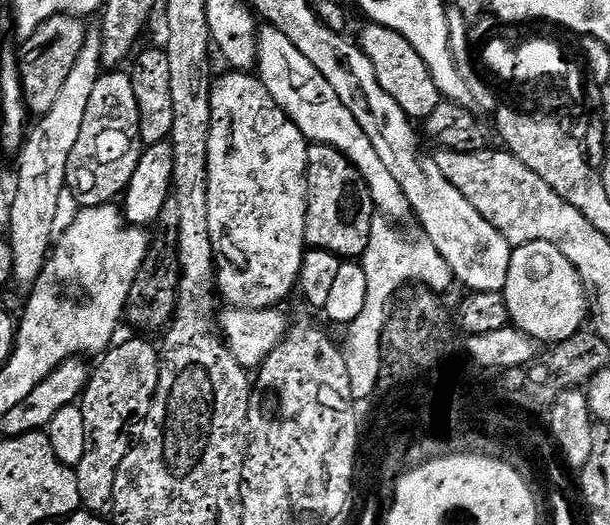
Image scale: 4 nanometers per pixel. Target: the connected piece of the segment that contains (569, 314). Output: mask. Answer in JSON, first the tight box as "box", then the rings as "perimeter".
{"box":[502,242,589,346],"perimeter":[[[529,242],[512,251],[509,278],[502,290],[510,323],[537,342],[554,346],[567,340],[589,320],[589,293],[583,287],[579,271],[549,242]]]}

